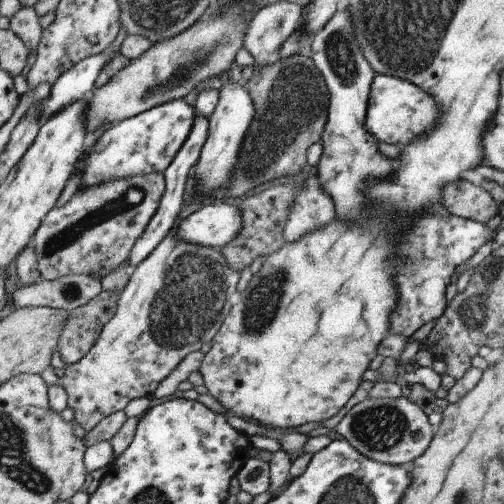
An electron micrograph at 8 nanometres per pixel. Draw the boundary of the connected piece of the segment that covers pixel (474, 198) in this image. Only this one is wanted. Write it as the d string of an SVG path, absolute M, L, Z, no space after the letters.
M459 180L459 184L447 184L447 188L443 188L441 204L447 212L480 224L498 215L499 208L488 192L465 180Z

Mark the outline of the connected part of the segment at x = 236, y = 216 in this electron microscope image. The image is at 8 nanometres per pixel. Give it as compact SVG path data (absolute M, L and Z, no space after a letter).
M225 203L203 204L199 210L183 218L177 236L199 246L221 247L233 240L241 228L239 206Z

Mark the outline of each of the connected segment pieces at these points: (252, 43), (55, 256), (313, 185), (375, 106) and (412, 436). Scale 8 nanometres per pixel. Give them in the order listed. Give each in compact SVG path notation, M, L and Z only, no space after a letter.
M279 1L261 8L247 26L242 46L253 56L254 63L266 62L278 53L281 44L291 36L301 16L301 3Z
M162 173L139 174L81 188L63 206L53 206L41 220L31 243L41 278L89 275L100 279L116 270L157 211L165 192Z
M311 174L293 196L285 224L281 228L283 241L295 242L305 232L313 232L315 228L329 224L334 214L331 198L321 190L317 176Z
M374 73L369 88L363 128L377 143L385 142L397 144L397 146L409 144L411 140L415 140L415 136L421 136L427 128L431 128L435 124L437 116L439 116L439 112L437 112L435 100L429 94L425 96L419 88L415 88L415 84L411 84L407 80Z
M405 397L365 398L347 410L333 432L347 440L363 457L381 464L408 464L425 452L431 440L427 415Z

